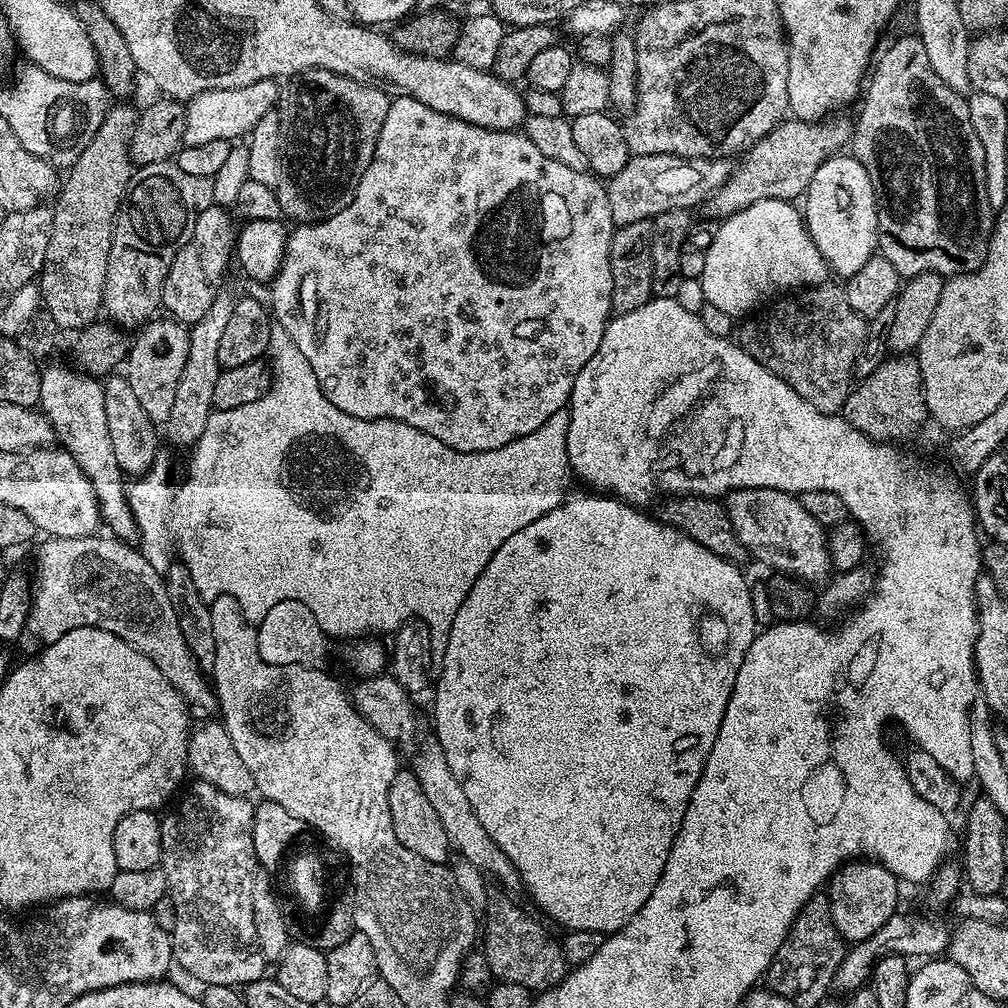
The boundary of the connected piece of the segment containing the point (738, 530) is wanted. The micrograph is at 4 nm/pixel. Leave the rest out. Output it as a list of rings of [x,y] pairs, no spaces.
[[[734,488],[726,497],[726,507],[734,534],[753,561],[761,560],[773,573],[787,574],[801,582],[829,579],[826,530],[806,514],[793,493],[773,488]]]

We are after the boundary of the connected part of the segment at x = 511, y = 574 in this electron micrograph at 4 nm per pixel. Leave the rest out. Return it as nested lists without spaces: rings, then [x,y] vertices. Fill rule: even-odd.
[[[588,494],[592,496],[576,496],[565,499],[550,514],[542,514],[530,526],[518,530],[518,534],[510,534],[502,546],[490,558],[486,570],[474,582],[470,594],[462,602],[458,614],[454,614],[454,626],[450,626],[450,638],[446,642],[446,654],[444,659],[439,661],[438,668],[441,668],[440,681],[435,681],[436,688],[436,732],[434,739],[442,746],[442,754],[446,754],[446,762],[458,778],[458,783],[462,785],[462,791],[466,793],[466,799],[470,801],[470,806],[474,806],[474,814],[478,814],[478,822],[482,822],[482,827],[486,829],[486,834],[498,842],[498,846],[514,862],[514,866],[520,875],[520,884],[528,887],[528,892],[532,895],[532,900],[549,916],[552,920],[557,920],[564,930],[590,930],[601,934],[611,934],[622,930],[634,914],[646,906],[646,898],[654,894],[654,886],[658,886],[658,878],[662,878],[662,870],[666,866],[666,858],[670,858],[670,850],[674,846],[674,838],[682,826],[682,818],[686,814],[686,806],[694,794],[694,786],[698,786],[698,778],[702,778],[702,770],[710,758],[710,750],[714,750],[714,742],[718,738],[718,730],[722,726],[722,718],[726,714],[726,706],[730,702],[730,694],[734,690],[734,678],[738,678],[738,666],[746,658],[746,650],[750,650],[750,642],[756,637],[758,625],[756,625],[756,608],[752,605],[752,592],[748,589],[748,580],[740,573],[741,569],[733,564],[731,560],[722,558],[706,546],[694,542],[686,533],[671,523],[663,524],[660,520],[655,520],[652,516],[647,516],[647,511],[639,507],[626,504],[623,500],[617,500],[608,494]]]

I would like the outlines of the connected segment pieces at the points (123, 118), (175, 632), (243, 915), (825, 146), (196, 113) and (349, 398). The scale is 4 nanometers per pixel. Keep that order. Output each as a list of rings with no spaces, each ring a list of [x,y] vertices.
[[[120,102],[109,107],[104,115],[102,126],[94,134],[94,138],[80,152],[80,157],[67,169],[68,177],[63,177],[55,197],[56,204],[52,208],[52,229],[50,230],[50,246],[46,246],[46,262],[40,271],[40,299],[43,311],[58,322],[62,330],[74,328],[81,330],[90,327],[98,320],[104,306],[104,287],[106,286],[106,266],[112,241],[112,225],[116,223],[116,215],[120,213],[120,203],[124,201],[124,191],[134,171],[131,158],[128,157],[128,140],[132,136],[132,127],[136,125],[138,115],[134,107],[127,108],[127,103]]]
[[[93,534],[90,536],[83,536],[82,538],[62,538],[57,540],[55,538],[45,539],[45,544],[40,548],[40,581],[34,584],[34,595],[32,597],[32,607],[28,610],[28,627],[29,633],[40,639],[44,644],[53,644],[58,638],[62,638],[62,634],[66,634],[75,628],[82,626],[90,626],[91,628],[101,628],[110,634],[114,634],[118,638],[122,638],[122,642],[126,642],[130,646],[134,646],[134,650],[138,650],[142,654],[146,654],[154,662],[154,666],[158,666],[158,670],[162,670],[162,674],[166,674],[166,682],[170,682],[170,686],[174,686],[179,690],[181,696],[191,707],[204,708],[206,710],[212,709],[217,705],[215,698],[215,691],[210,687],[207,677],[196,664],[194,654],[191,653],[188,647],[186,638],[183,637],[182,630],[179,629],[178,615],[175,613],[174,606],[171,605],[170,594],[167,593],[167,586],[165,584],[165,577],[154,566],[150,566],[150,562],[146,562],[146,558],[140,555],[139,551],[131,543],[117,540],[111,534]]]
[[[196,780],[193,788],[179,797],[180,805],[167,817],[161,819],[162,830],[162,854],[160,855],[159,867],[163,868],[168,883],[168,896],[174,902],[176,921],[170,930],[172,937],[172,959],[184,972],[189,972],[196,980],[201,980],[201,985],[217,984],[218,986],[245,986],[256,979],[266,976],[266,961],[262,950],[258,946],[258,934],[254,931],[254,898],[252,897],[252,883],[258,871],[256,855],[254,854],[254,838],[252,827],[254,826],[254,804],[248,796],[235,796],[234,794],[222,794],[218,786],[210,786],[210,782]]]
[[[844,114],[833,115],[821,124],[795,118],[777,124],[770,134],[757,140],[743,153],[740,164],[738,162],[732,169],[731,178],[713,196],[708,197],[706,209],[709,214],[715,218],[727,218],[746,210],[746,206],[754,206],[754,202],[799,201],[807,193],[814,174],[818,174],[818,166],[831,160],[843,149],[840,147],[843,144],[845,147],[852,139],[853,121],[840,115]]]
[[[259,80],[241,88],[206,90],[185,105],[183,145],[202,146],[202,142],[215,140],[239,141],[251,133],[252,127],[258,122],[258,118],[262,118],[262,114],[273,111],[277,104],[276,80]]]
[[[398,96],[389,103],[386,110],[386,122],[382,122],[382,130],[378,134],[374,158],[370,162],[370,166],[366,166],[366,174],[362,174],[350,206],[346,206],[346,210],[338,210],[338,214],[320,220],[316,224],[302,224],[289,231],[284,261],[278,274],[270,281],[270,288],[272,288],[270,312],[275,323],[286,330],[286,334],[292,339],[294,346],[298,346],[298,350],[302,350],[302,354],[306,354],[306,358],[310,362],[310,370],[314,370],[314,378],[318,378],[318,386],[322,390],[322,394],[327,400],[334,402],[334,406],[338,406],[338,410],[363,420],[406,422],[410,426],[438,438],[438,442],[446,442],[446,446],[459,452],[498,450],[526,434],[534,434],[534,430],[538,430],[538,426],[542,426],[542,422],[546,422],[546,418],[565,411],[574,390],[574,380],[578,378],[582,366],[586,366],[586,362],[590,362],[590,358],[594,358],[594,350],[598,350],[598,346],[602,342],[602,334],[613,315],[610,302],[610,242],[613,231],[608,189],[595,175],[579,172],[570,166],[562,166],[562,162],[554,162],[554,158],[546,158],[546,154],[542,154],[542,150],[538,150],[538,146],[534,146],[534,142],[530,142],[528,137],[519,131],[499,132],[482,126],[474,126],[470,122],[462,122],[458,118],[447,116],[438,110],[430,110],[430,106],[422,106],[422,102],[409,96]]]

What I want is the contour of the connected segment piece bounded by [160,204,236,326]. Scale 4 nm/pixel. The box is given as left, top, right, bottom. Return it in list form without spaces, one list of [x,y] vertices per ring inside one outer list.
[[[215,204],[195,219],[191,238],[172,259],[170,270],[162,286],[162,308],[172,319],[185,326],[196,324],[210,310],[214,298],[223,287],[223,280],[235,247],[235,225],[228,220],[229,214]]]

